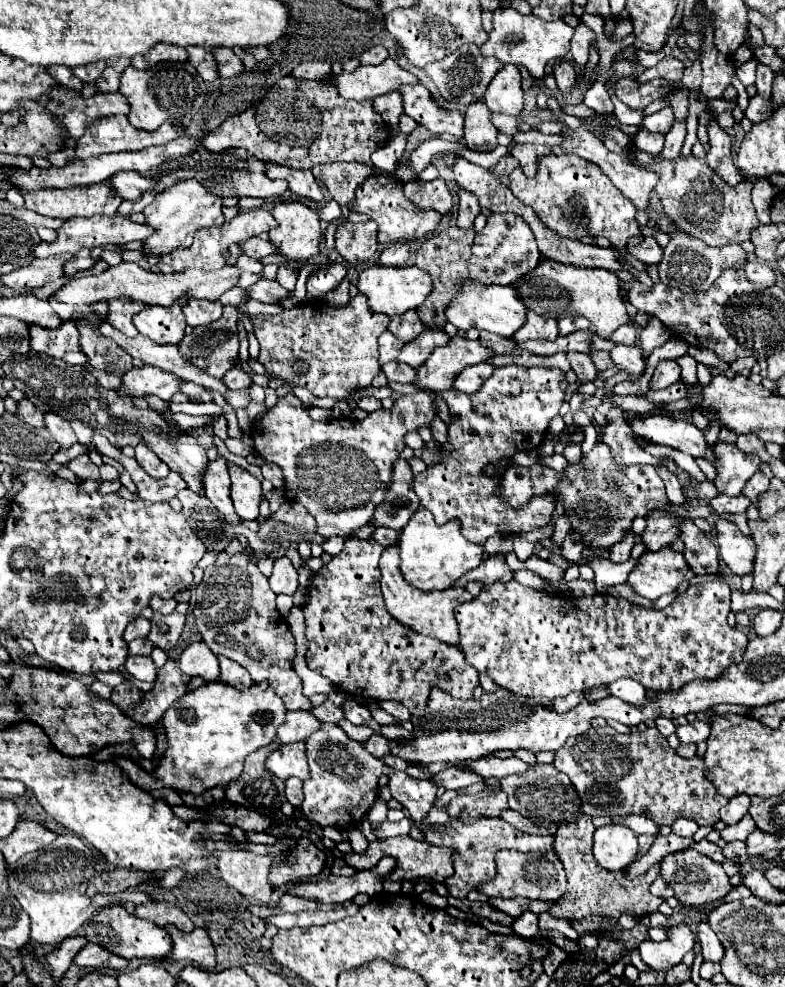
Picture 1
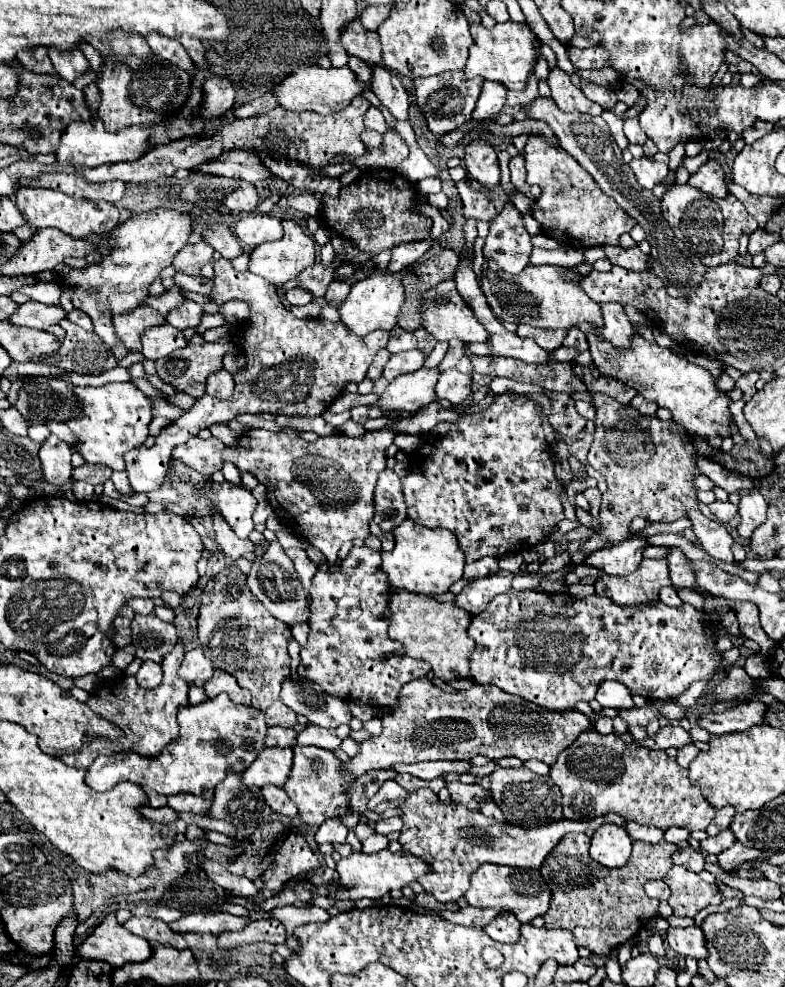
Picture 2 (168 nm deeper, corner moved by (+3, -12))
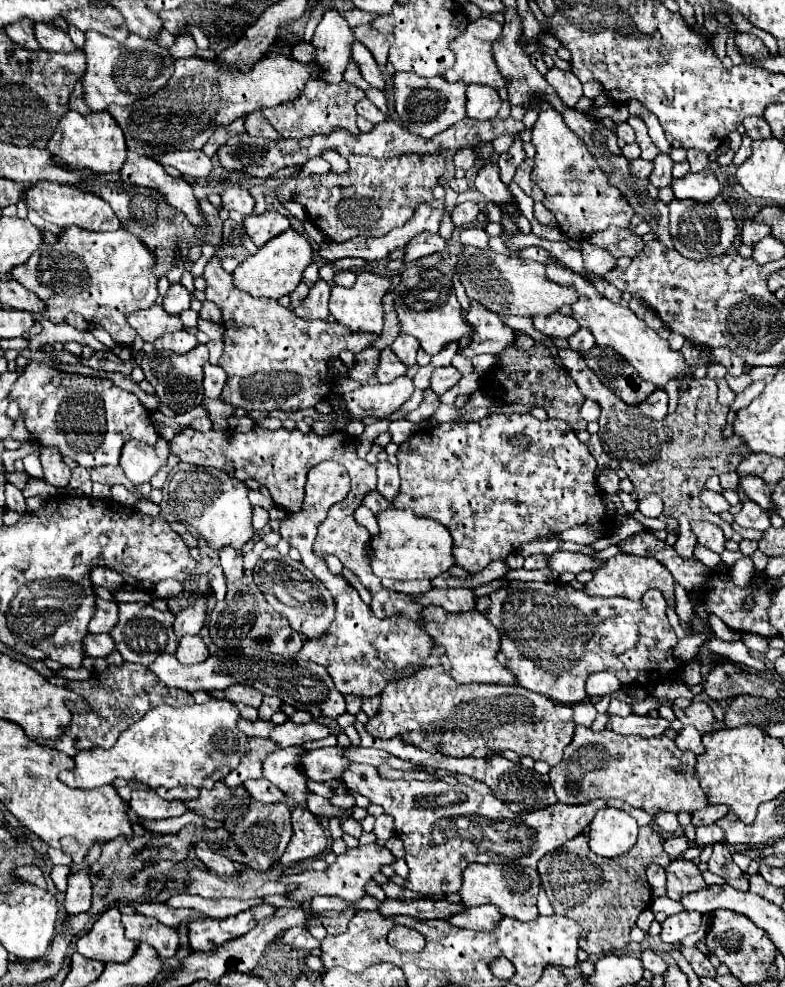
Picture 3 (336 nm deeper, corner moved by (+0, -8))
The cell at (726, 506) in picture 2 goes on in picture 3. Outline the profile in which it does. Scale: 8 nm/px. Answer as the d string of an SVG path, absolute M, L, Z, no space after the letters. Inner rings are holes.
M702 491L702 503L712 511L712 513L724 513L730 509L730 503L720 495L720 493L714 493L714 491Z

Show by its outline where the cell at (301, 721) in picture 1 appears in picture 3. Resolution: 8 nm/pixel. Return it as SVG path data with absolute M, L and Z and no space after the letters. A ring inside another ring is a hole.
M246 719L240 721L240 729L248 737L264 737L264 739L268 739L270 733L272 733L272 727L276 727L272 721L254 721L254 723L250 723Z

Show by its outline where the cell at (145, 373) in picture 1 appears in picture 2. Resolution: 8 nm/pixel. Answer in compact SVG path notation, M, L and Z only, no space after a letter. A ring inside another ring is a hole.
M107 383L103 387L73 387L73 395L81 403L79 415L65 419L65 425L77 437L77 445L73 445L73 451L77 451L85 459L85 463L101 463L101 465L111 467L113 471L123 471L125 469L125 461L123 461L125 451L129 451L133 447L141 447L149 437L147 425L153 419L149 399L133 383Z

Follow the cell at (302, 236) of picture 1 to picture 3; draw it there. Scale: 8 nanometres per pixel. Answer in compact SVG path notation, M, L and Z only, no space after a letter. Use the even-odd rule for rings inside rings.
M290 227L276 239L270 239L264 247L260 247L254 255L246 257L236 267L234 285L256 297L280 299L282 295L288 295L302 281L302 273L312 263L312 255L314 255L314 249L312 249L310 241Z

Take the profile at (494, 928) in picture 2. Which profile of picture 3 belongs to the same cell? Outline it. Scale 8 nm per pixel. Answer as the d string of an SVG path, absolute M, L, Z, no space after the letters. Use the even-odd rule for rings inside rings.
M492 905L470 907L460 915L448 917L448 921L452 925L472 929L472 931L492 931L492 927L496 927L496 923L500 923L500 919L504 919L504 915L500 915L500 909L492 907Z

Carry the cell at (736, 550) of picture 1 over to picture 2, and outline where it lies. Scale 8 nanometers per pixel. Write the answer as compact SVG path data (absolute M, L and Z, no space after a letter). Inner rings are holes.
M701 513L689 515L693 523L693 533L697 537L697 543L703 551L707 551L713 559L719 559L723 563L733 563L733 553L731 553L731 543L733 537L725 529L723 523L711 521Z

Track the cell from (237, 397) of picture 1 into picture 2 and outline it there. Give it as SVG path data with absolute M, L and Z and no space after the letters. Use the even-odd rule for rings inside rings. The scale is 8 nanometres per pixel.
M227 259L213 261L213 271L213 289L209 293L213 303L223 303L225 299L243 299L249 303L247 321L241 321L231 333L231 341L243 351L247 365L233 375L235 391L229 399L203 395L195 401L191 411L183 413L157 435L153 447L139 447L125 453L125 471L137 493L159 489L169 469L173 447L185 443L213 423L231 421L241 413L271 413L289 417L321 415L345 389L347 381L359 383L365 379L375 353L387 347L387 333L383 331L357 337L343 323L331 323L323 317L297 319L279 303L275 287L269 287L265 279L253 273L235 271Z

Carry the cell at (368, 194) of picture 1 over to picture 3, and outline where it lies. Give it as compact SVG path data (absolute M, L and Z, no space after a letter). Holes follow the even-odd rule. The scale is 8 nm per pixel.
M352 155L350 159L350 169L342 175L318 175L320 183L314 183L312 177L302 175L302 177L290 177L284 179L280 183L280 191L278 191L278 199L284 203L290 199L290 195L296 193L296 201L300 205L304 205L304 209L308 211L308 217L312 219L312 223L332 241L348 241L352 237L356 237L362 229L368 227L380 227L384 231L390 231L394 227L402 227L404 223L408 223L408 219L412 219L416 205L420 203L428 203L432 201L432 189L438 181L440 175L444 175L444 159L440 155L402 155L398 159L372 159L372 157L364 157L364 155Z

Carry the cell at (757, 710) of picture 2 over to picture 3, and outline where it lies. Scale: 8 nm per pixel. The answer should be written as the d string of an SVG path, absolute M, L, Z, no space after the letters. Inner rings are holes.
M694 701L694 703L692 703L688 709L684 709L684 711L674 707L674 713L676 713L676 717L678 717L684 725L696 727L702 735L714 731L716 719L714 719L712 709L710 709L708 703L704 703L704 701Z

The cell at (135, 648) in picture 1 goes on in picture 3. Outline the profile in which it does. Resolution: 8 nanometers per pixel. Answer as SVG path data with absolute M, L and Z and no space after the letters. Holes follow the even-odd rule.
M92 635L84 639L84 649L90 653L90 657L108 657L112 651L116 651L116 643L112 643L110 635Z

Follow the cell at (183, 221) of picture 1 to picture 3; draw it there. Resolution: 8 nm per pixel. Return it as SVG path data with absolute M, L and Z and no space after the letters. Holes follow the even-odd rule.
M68 227L60 233L56 245L42 245L24 263L12 269L12 275L26 289L34 291L44 303L44 317L62 323L66 313L76 311L88 323L102 325L116 345L132 345L136 333L126 323L126 315L148 309L158 297L158 277L154 275L156 255L132 233L118 229L112 233L92 233L80 227Z

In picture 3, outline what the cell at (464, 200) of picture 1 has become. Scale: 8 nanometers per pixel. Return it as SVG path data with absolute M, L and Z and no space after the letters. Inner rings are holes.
M472 301L468 321L476 329L470 345L462 351L464 357L474 357L480 353L500 353L508 343L514 343L516 333L506 323L500 321L496 313L486 309L484 305Z

